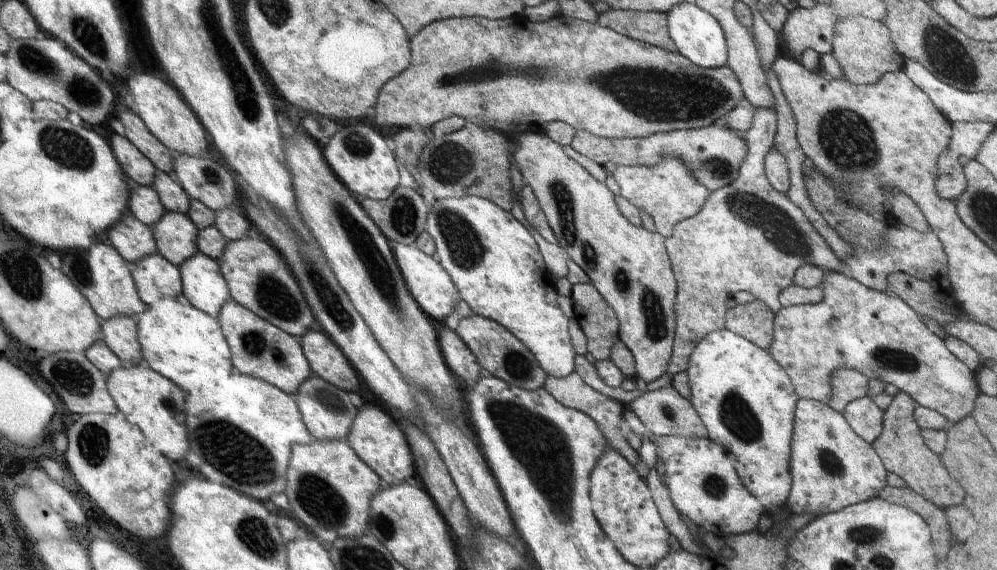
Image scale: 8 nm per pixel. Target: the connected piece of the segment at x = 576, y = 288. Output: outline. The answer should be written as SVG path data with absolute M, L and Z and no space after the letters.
M591 282L572 285L571 298L574 316L587 338L589 358L610 359L612 346L619 340L616 313Z

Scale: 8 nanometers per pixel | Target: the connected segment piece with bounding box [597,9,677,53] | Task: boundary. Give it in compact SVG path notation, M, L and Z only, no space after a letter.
M611 9L599 14L597 23L640 42L677 52L668 32L667 15L662 12Z

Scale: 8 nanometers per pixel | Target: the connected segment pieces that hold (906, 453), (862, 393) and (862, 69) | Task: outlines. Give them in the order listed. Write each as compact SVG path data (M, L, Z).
M903 392L893 396L893 400L883 414L883 430L871 444L880 456L887 472L891 472L904 480L916 494L936 504L938 508L948 508L963 504L966 492L959 482L944 468L941 458L924 444L919 426L914 420L913 412L917 402Z
M837 368L832 374L832 400L827 405L843 415L849 402L866 397L868 386L869 380L864 374L857 370Z
M860 15L836 20L831 53L838 60L844 72L844 79L850 84L876 84L880 76L903 70L904 56L892 42L888 27L884 23Z

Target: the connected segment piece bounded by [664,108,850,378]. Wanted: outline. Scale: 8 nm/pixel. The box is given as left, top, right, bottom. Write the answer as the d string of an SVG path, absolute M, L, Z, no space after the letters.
M757 108L750 130L744 133L748 154L740 165L736 182L711 191L700 212L676 224L672 236L664 239L677 280L676 338L666 367L671 378L685 372L688 359L704 336L725 328L722 320L727 297L747 291L777 313L782 308L780 291L793 284L798 268L814 264L825 272L850 275L804 212L768 182L765 156L773 149L776 132L776 111Z

